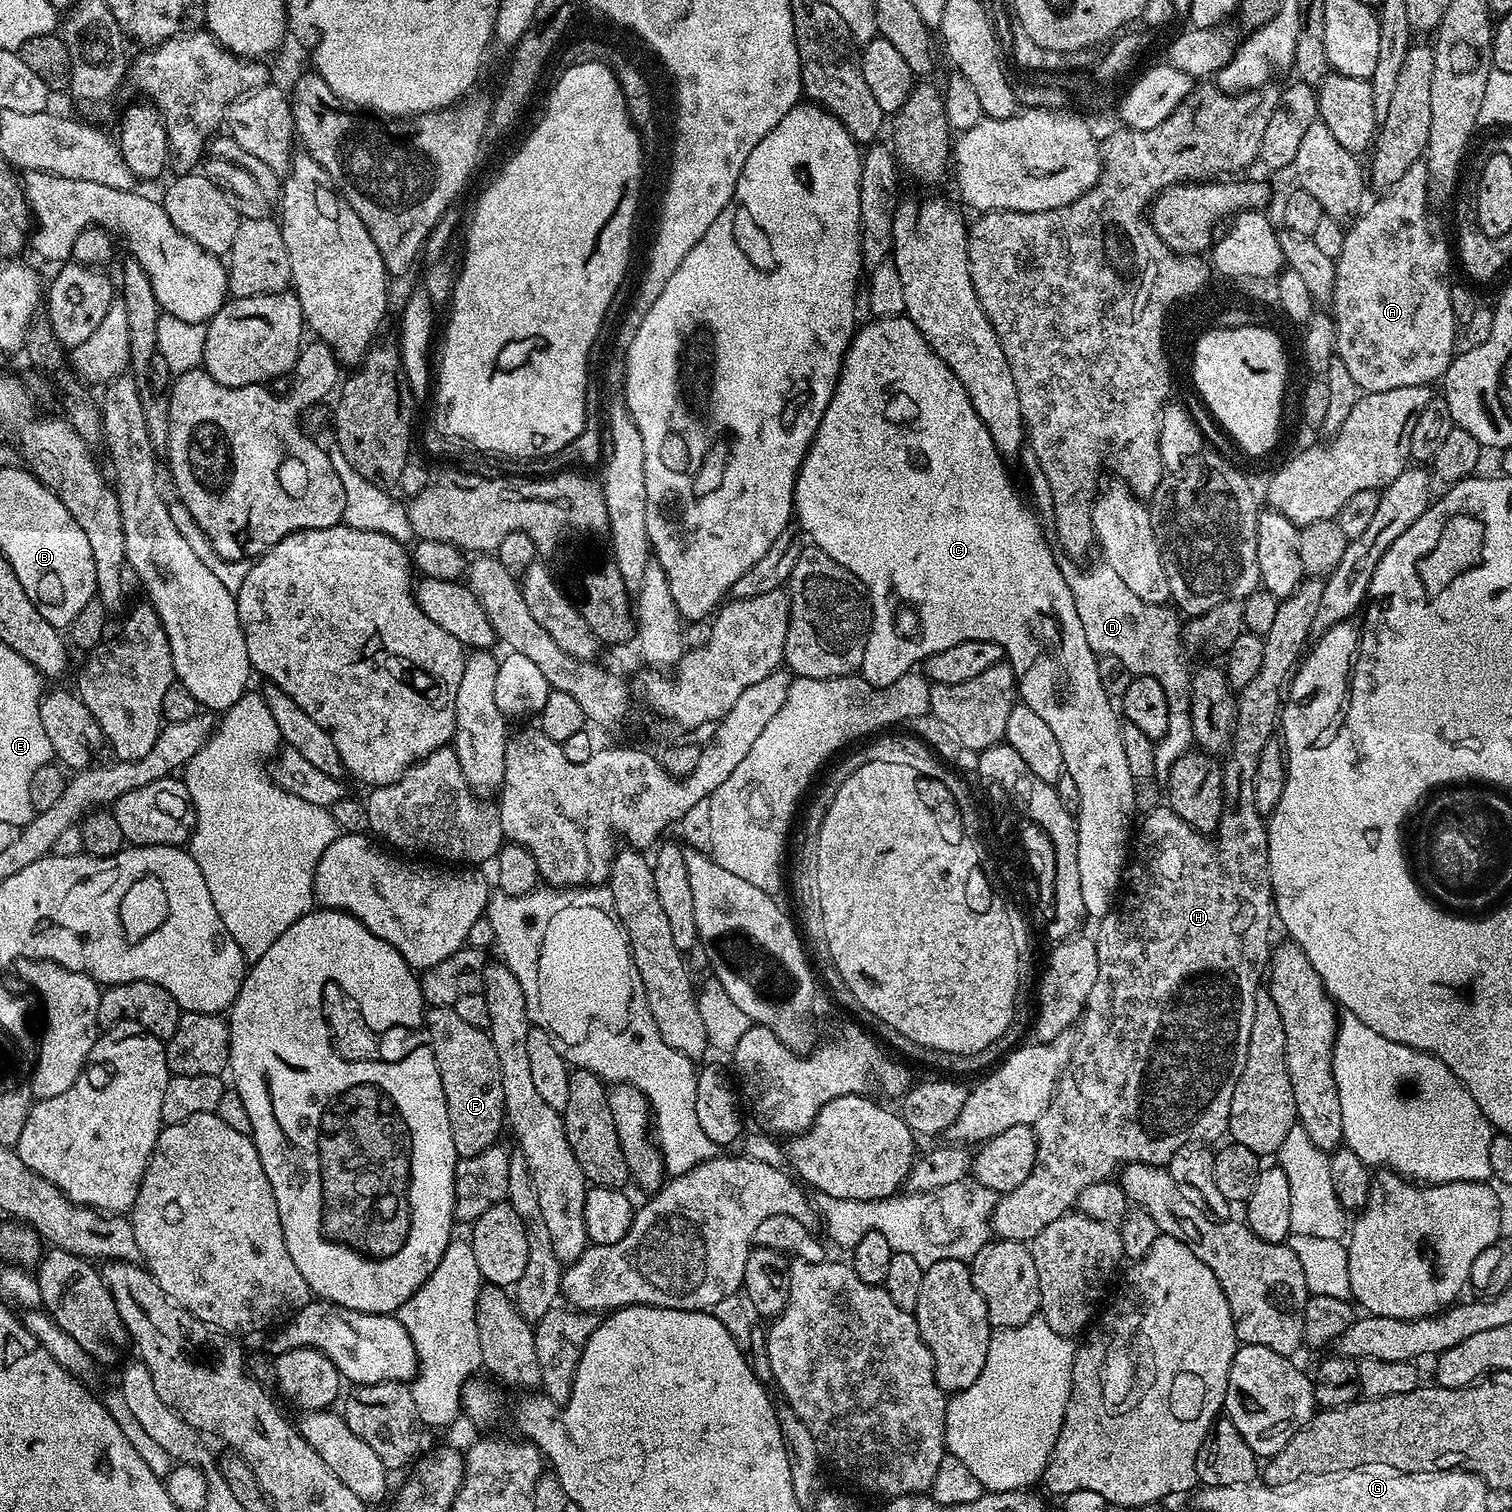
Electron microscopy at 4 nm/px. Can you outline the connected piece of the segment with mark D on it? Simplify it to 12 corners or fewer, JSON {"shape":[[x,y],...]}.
{"shape":[[1059,557],[1090,650],[1166,690],[1157,757],[1194,744],[1190,669],[1172,606],[1106,563]]}

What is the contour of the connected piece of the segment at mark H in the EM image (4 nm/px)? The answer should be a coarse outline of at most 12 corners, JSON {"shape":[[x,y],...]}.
{"shape":[[1168,806],[992,1231],[1227,1133],[1274,951],[1267,823]]}

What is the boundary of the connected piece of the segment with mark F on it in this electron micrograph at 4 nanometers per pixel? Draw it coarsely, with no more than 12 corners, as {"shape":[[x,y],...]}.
{"shape":[[455,1007],[426,1012],[457,1157],[505,1131],[487,1031]]}

